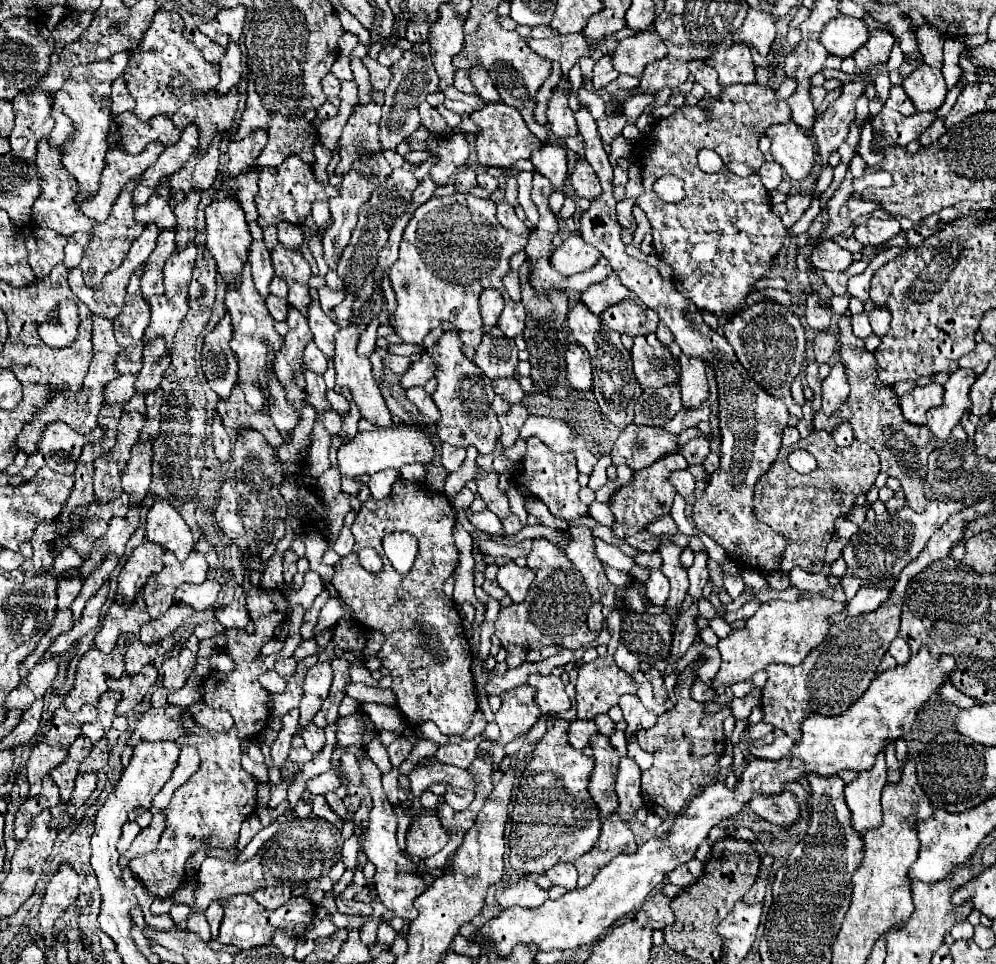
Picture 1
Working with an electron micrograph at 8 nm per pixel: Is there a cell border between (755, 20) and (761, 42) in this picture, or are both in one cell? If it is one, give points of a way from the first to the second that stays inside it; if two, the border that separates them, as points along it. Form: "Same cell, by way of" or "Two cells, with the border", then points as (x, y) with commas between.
Same cell, by way of (763, 31)

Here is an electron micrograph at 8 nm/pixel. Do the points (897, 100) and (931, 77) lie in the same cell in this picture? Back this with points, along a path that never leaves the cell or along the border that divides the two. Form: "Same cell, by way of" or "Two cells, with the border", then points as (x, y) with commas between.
Two cells, with the border (902, 86), (903, 90), (906, 92), (906, 95), (911, 99), (911, 102), (915, 105), (917, 112)

